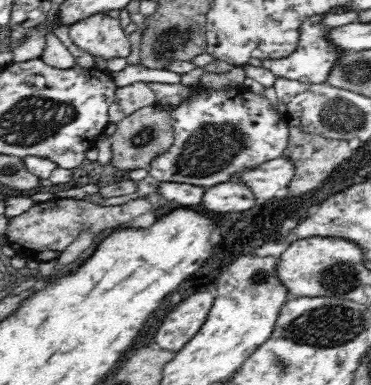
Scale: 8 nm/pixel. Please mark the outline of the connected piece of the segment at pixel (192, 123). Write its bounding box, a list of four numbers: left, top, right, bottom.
[149,84,289,188]

